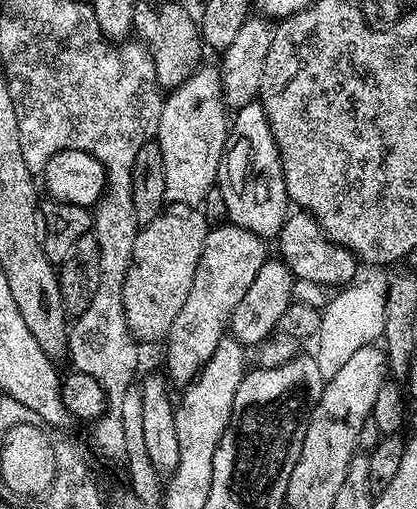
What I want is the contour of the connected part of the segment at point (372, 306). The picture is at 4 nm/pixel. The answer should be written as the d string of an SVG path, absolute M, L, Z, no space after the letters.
M352 282L340 290L321 311L317 336L319 348L314 348L313 354L317 361L317 369L321 369L321 377L324 381L340 372L345 366L345 361L349 361L349 357L353 357L359 349L372 346L376 341L382 340L385 329L386 286L382 282L380 284L359 282Z

